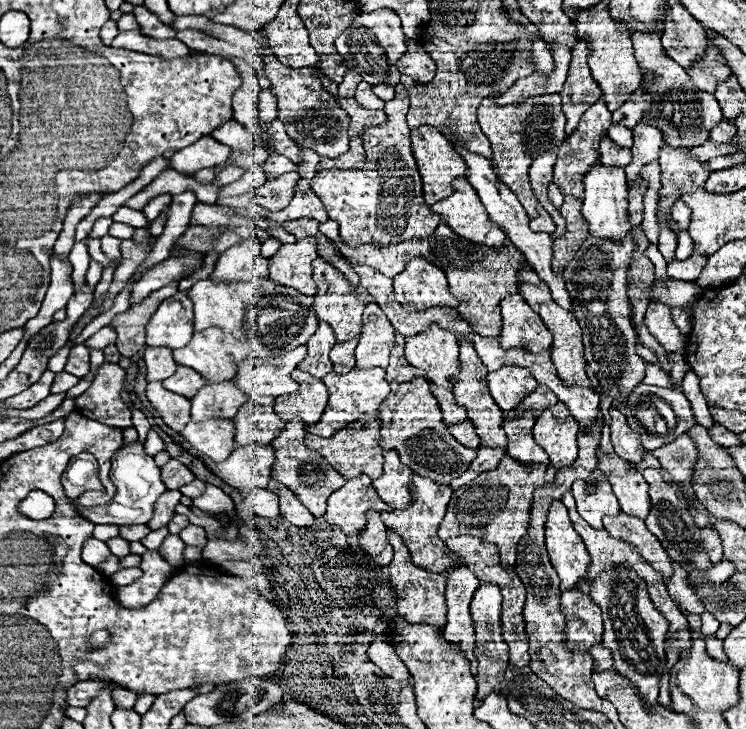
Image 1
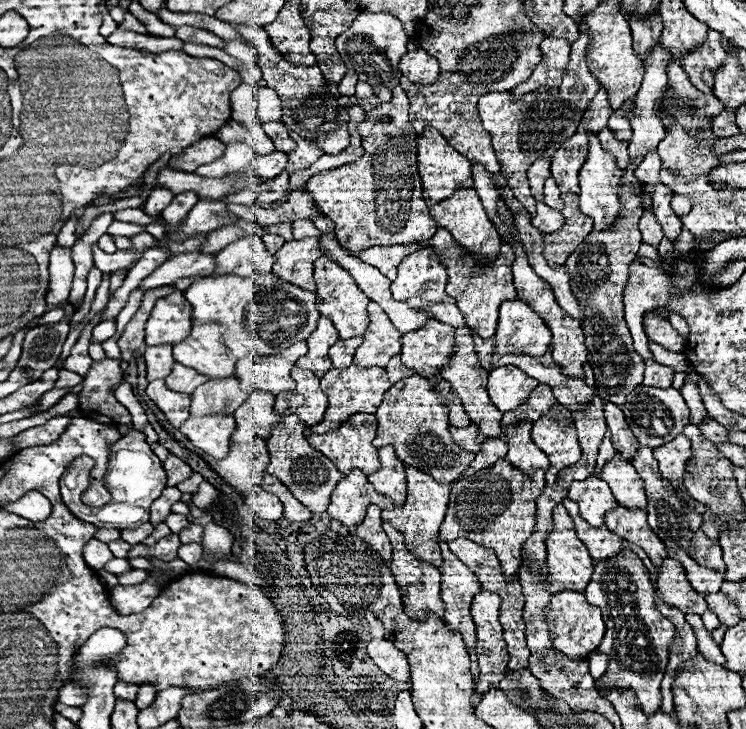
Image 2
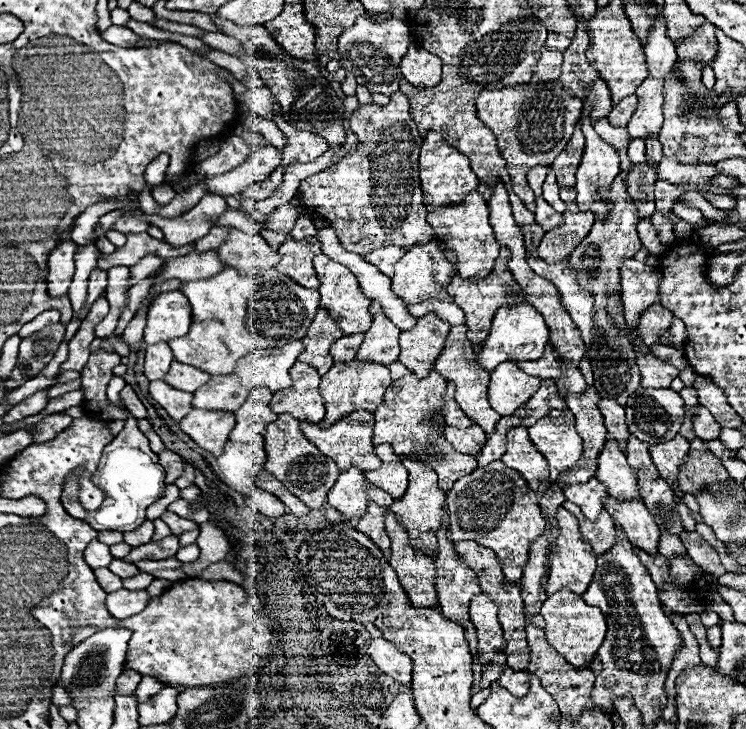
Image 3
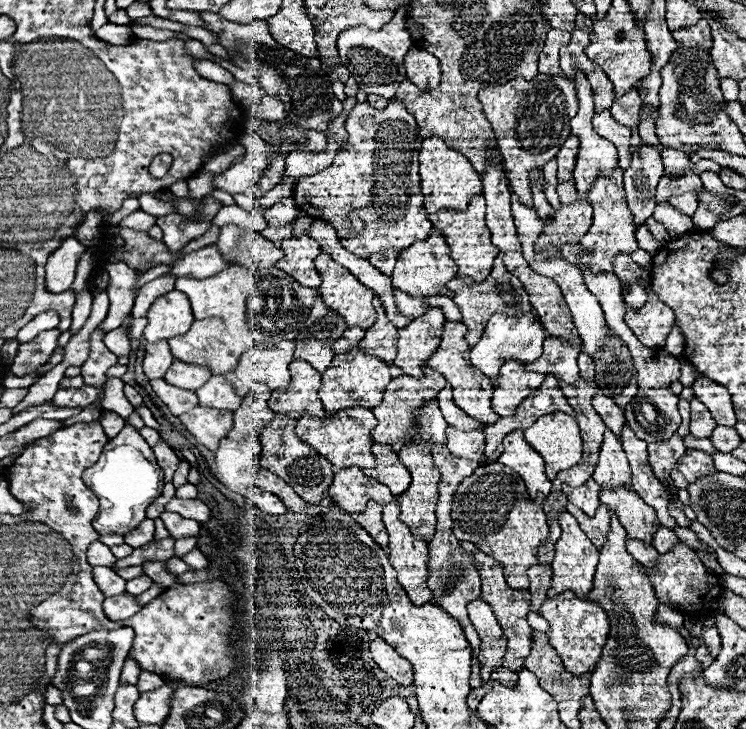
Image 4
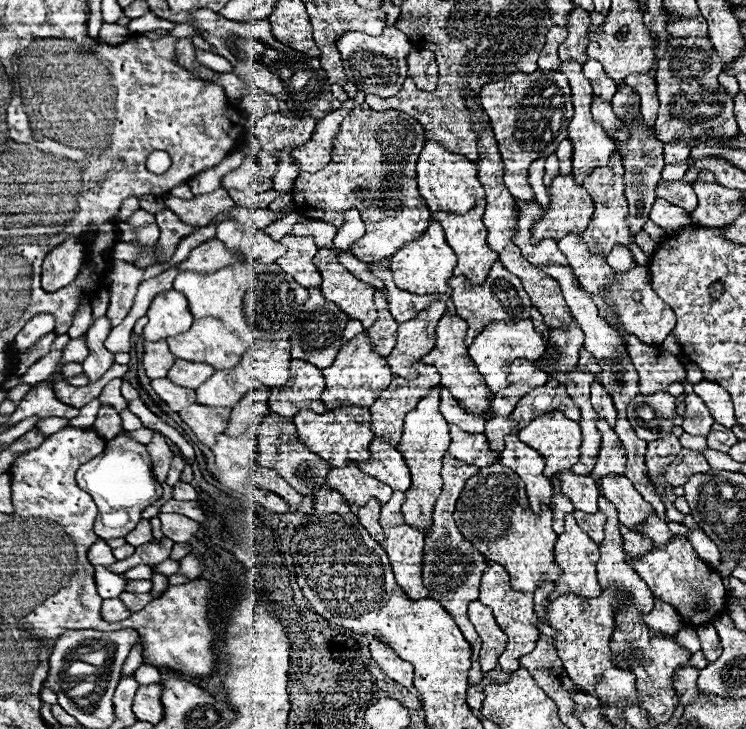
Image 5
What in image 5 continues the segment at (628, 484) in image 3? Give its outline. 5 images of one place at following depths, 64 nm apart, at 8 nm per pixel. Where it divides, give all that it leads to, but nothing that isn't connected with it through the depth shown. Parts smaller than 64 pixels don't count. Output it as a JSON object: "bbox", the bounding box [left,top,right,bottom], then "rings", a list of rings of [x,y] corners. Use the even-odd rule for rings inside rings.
{"bbox":[590,418,626,480],"rings":[[[602,418],[598,420],[598,428],[600,428],[600,434],[602,434],[602,444],[600,444],[598,462],[596,462],[590,476],[594,480],[602,480],[606,476],[624,476],[624,472],[626,472],[626,454],[624,454],[620,438],[610,428],[610,424]]]}

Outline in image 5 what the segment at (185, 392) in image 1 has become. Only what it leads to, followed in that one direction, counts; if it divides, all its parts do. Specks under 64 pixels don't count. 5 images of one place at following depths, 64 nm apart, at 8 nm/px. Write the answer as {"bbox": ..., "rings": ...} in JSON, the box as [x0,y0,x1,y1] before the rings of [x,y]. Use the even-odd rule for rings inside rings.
{"bbox":[166,360,216,390],"rings":[[[176,360],[166,378],[168,378],[170,382],[174,382],[176,386],[196,390],[196,388],[198,388],[202,382],[206,382],[206,378],[210,378],[214,372],[216,372],[216,370],[214,370],[210,364]]]}

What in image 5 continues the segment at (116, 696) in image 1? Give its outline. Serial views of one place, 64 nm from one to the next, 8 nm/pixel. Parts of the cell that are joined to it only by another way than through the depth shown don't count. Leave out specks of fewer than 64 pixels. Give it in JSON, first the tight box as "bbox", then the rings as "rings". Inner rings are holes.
{"bbox":[122,644,142,676],"rings":[[[136,644],[136,646],[130,650],[130,654],[128,654],[128,658],[126,658],[124,666],[122,666],[122,676],[134,676],[134,672],[136,672],[140,666],[142,666],[142,646]]]}

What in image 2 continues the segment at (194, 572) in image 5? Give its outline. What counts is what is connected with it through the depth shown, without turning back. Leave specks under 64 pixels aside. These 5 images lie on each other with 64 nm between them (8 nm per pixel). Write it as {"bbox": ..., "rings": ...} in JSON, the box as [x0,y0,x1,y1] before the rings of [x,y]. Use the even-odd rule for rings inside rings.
{"bbox":[178,544,202,566],"rings":[[[182,544],[180,550],[178,550],[178,556],[180,556],[186,564],[194,566],[194,564],[202,558],[202,546],[200,546],[200,544]]]}

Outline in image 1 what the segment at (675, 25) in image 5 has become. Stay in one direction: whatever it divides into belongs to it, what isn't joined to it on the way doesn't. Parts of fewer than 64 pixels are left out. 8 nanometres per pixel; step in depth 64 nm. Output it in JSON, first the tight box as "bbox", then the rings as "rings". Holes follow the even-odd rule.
{"bbox":[688,46,730,94],"rings":[[[708,46],[706,54],[704,54],[704,60],[700,66],[694,66],[688,70],[692,82],[700,88],[700,90],[706,90],[710,94],[714,94],[716,86],[726,82],[730,78],[730,68],[726,66],[724,58],[718,54],[718,48],[716,46]]]}

